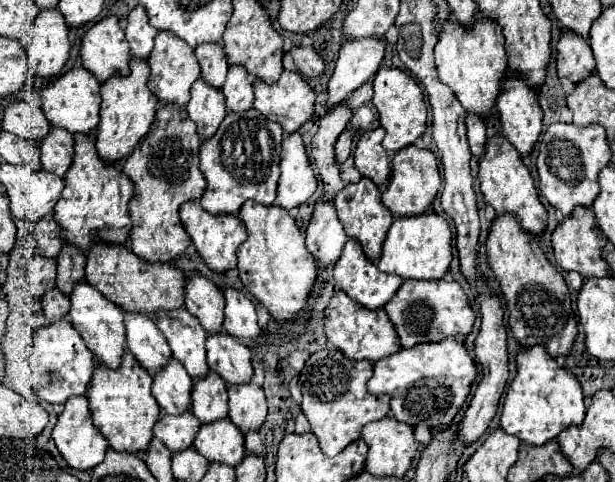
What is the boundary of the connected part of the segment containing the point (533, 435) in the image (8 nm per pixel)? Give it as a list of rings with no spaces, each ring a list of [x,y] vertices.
[[[536,345],[532,349],[524,349],[518,353],[518,375],[510,383],[502,405],[502,429],[508,435],[518,437],[528,445],[544,445],[560,435],[560,431],[584,421],[586,407],[584,395],[578,379],[568,371],[558,367],[558,363],[544,351],[544,347]]]

